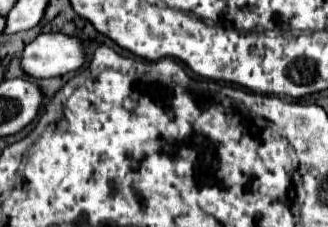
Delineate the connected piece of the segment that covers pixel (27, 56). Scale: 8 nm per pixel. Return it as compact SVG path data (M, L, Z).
M41 33L25 47L21 69L33 79L45 79L77 71L83 61L81 41L65 37L65 33Z

